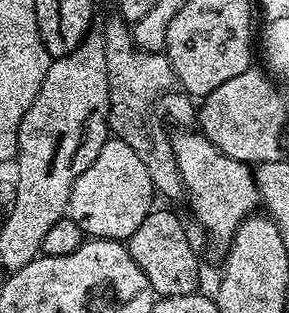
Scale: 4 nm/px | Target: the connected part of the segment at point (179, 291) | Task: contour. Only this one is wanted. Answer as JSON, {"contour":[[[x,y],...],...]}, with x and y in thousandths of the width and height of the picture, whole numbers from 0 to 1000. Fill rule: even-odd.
{"contour":[[[533,668],[516,690],[453,744],[439,786],[467,847],[495,859],[522,923],[543,949],[633,949],[678,942],[696,904],[696,853],[682,843],[682,815],[668,805],[668,776],[626,716],[626,700],[599,674]]]}

